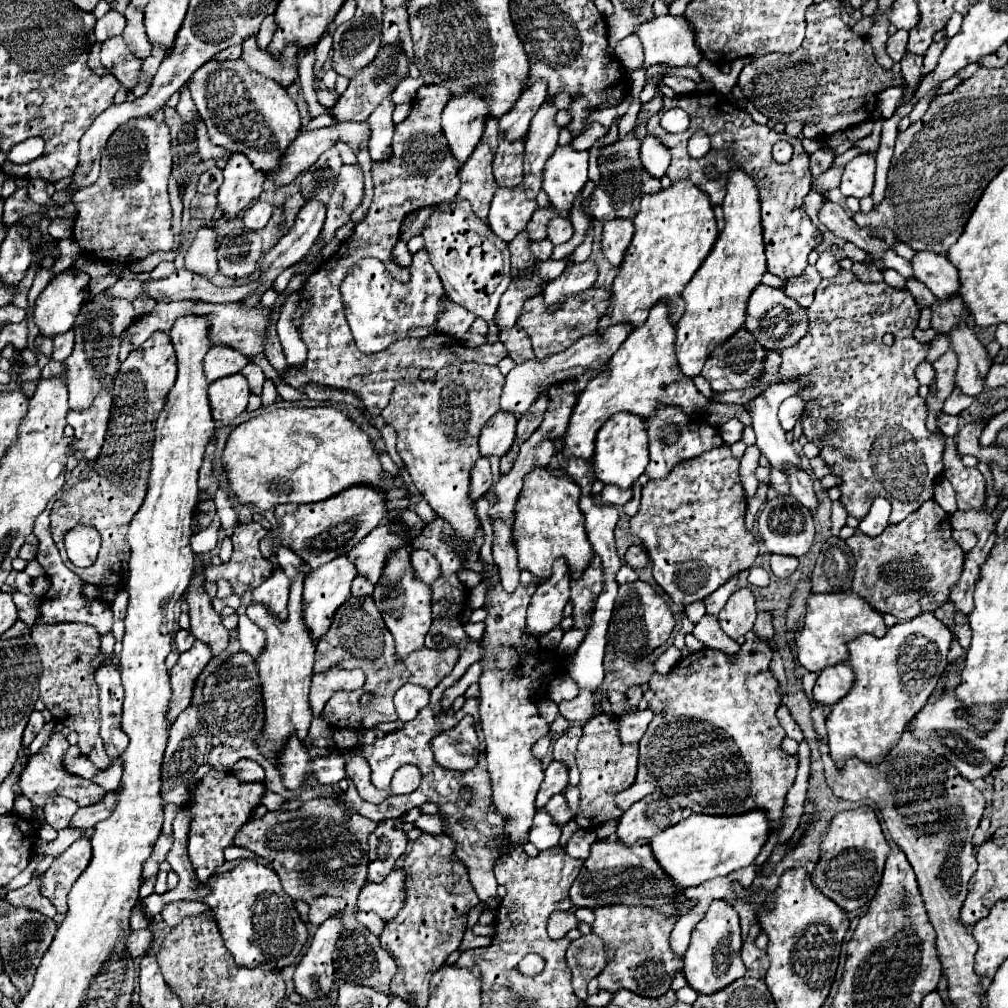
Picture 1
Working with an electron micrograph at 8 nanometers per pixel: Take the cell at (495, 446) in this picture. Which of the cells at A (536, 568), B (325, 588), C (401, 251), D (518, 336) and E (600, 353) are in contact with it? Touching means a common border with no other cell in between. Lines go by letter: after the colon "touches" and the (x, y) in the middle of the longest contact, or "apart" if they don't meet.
A: apart
B: apart
C: apart
D: apart
E: touches (510, 412)

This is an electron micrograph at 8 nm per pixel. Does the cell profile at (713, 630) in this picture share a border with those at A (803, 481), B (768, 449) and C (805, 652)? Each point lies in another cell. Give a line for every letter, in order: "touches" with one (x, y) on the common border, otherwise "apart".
A: apart
B: apart
C: apart

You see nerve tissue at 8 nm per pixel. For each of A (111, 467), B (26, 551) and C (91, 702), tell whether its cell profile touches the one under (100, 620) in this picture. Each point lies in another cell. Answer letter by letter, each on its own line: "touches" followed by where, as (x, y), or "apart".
A: touches (62, 559)
B: touches (37, 544)
C: touches (68, 622)

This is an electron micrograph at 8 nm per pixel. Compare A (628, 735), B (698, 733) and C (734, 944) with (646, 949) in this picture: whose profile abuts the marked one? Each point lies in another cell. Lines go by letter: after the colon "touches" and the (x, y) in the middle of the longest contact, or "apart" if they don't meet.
A: apart
B: apart
C: touches (683, 963)

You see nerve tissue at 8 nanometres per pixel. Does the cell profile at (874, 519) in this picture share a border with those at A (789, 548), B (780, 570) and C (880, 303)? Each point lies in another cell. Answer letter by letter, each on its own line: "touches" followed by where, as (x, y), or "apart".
A: apart
B: apart
C: touches (871, 506)

